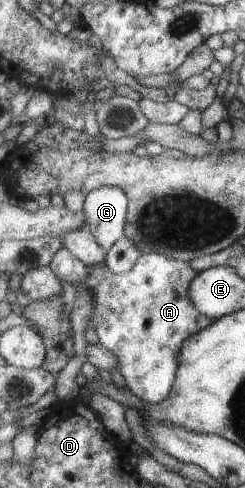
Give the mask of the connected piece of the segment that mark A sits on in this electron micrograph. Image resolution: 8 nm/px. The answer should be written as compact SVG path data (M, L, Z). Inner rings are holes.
M149 252L140 256L130 272L114 274L106 263L85 264L87 275L86 288L92 300L92 317L96 327L98 341L114 353L118 360L118 370L124 378L127 388L141 401L160 404L172 396L178 366L180 350L190 339L202 330L200 312L190 300L190 282L197 272L190 268L190 262L170 258L161 252Z

